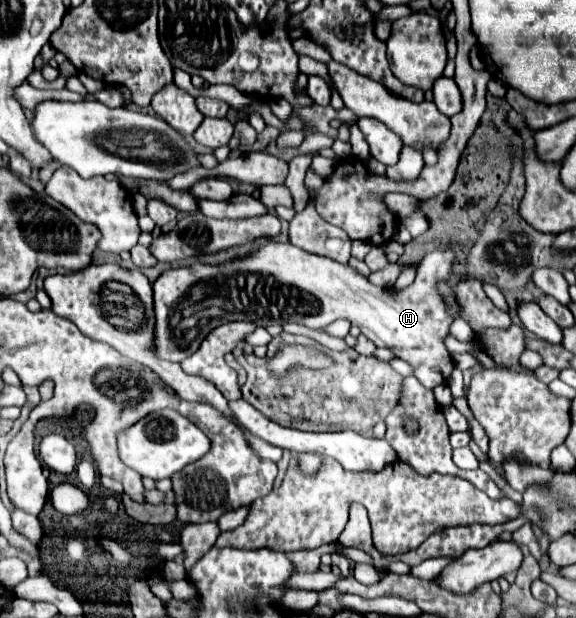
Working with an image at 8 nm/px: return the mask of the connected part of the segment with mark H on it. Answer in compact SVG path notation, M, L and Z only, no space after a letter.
M270 241L252 255L226 263L226 265L202 265L194 263L190 267L180 267L180 269L170 269L162 273L156 283L154 283L154 313L156 313L156 331L154 331L154 341L152 341L152 351L164 359L164 361L174 361L180 363L188 355L192 355L204 337L216 329L218 325L224 325L228 321L254 321L260 327L270 327L270 325L282 325L288 321L302 323L306 327L314 329L324 329L336 319L348 319L352 325L360 327L360 331L376 343L376 347L386 347L392 349L400 359L410 363L414 367L416 379L426 385L428 389L434 389L440 383L446 383L450 379L450 373L454 369L452 357L444 345L444 339L450 335L450 325L456 319L454 313L448 311L448 305L444 303L444 295L438 291L438 283L450 283L452 293L458 303L458 313L462 319L466 319L476 333L482 333L486 329L508 329L510 327L510 317L506 311L498 309L484 293L482 283L478 279L462 279L454 277L454 251L432 251L428 253L420 263L418 263L418 275L416 281L410 287L404 289L384 289L368 281L366 275L358 273L350 265L336 263L328 257L312 255L306 253L290 243L278 243Z

